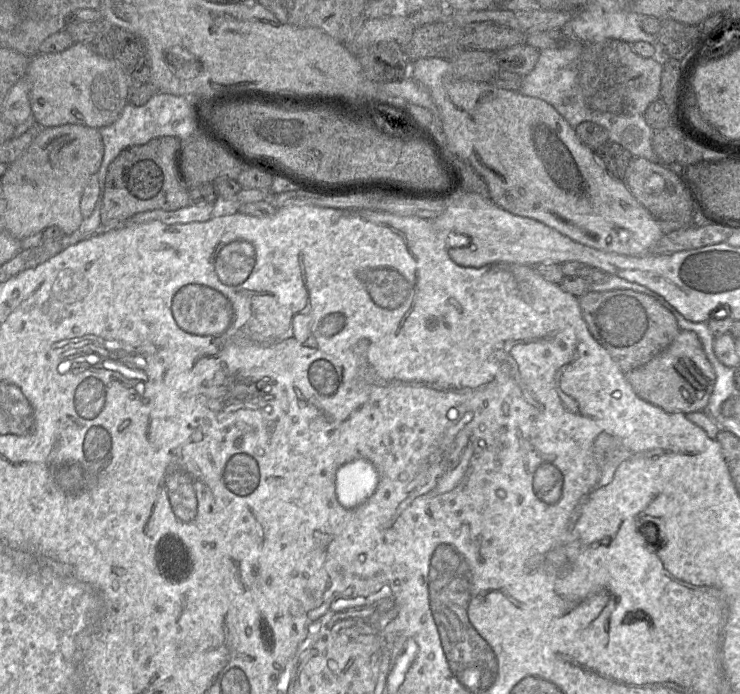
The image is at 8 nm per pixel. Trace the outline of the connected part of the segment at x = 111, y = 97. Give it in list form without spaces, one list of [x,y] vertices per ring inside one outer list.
[[[74,43],[59,53],[36,54],[24,76],[29,84],[32,116],[41,128],[78,124],[101,129],[111,125],[128,103],[128,72],[113,58],[93,52],[88,44]]]

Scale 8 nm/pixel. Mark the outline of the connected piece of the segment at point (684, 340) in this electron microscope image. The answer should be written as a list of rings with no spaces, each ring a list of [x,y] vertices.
[[[681,330],[663,351],[644,365],[627,372],[625,377],[641,399],[668,413],[687,414],[706,411],[716,375],[698,335],[691,330]]]

